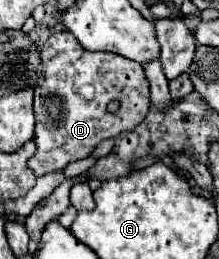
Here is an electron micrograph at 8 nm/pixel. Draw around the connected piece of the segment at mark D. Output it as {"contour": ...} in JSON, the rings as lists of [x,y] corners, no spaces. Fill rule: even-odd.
{"contour":[[[70,30],[54,32],[46,40],[40,58],[42,58],[42,82],[34,90],[36,92],[36,96],[34,96],[36,154],[28,162],[28,168],[36,176],[64,170],[70,162],[88,158],[102,140],[118,136],[122,132],[130,132],[146,118],[146,114],[150,110],[150,86],[148,86],[142,64],[128,60],[124,56],[118,56],[118,54],[110,54],[110,52],[88,52],[80,46],[80,42],[74,38],[74,34]],[[110,100],[122,102],[122,108],[119,108],[116,114],[110,114],[106,110]]]}

